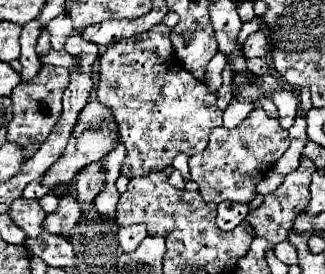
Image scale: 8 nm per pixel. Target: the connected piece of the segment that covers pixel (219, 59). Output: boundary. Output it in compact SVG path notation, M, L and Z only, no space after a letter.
M219 51L219 53L211 59L211 63L207 65L207 71L209 71L209 81L207 81L207 85L209 85L211 91L217 91L217 89L219 89L219 85L221 85L221 71L223 71L225 63L227 63L227 55Z

